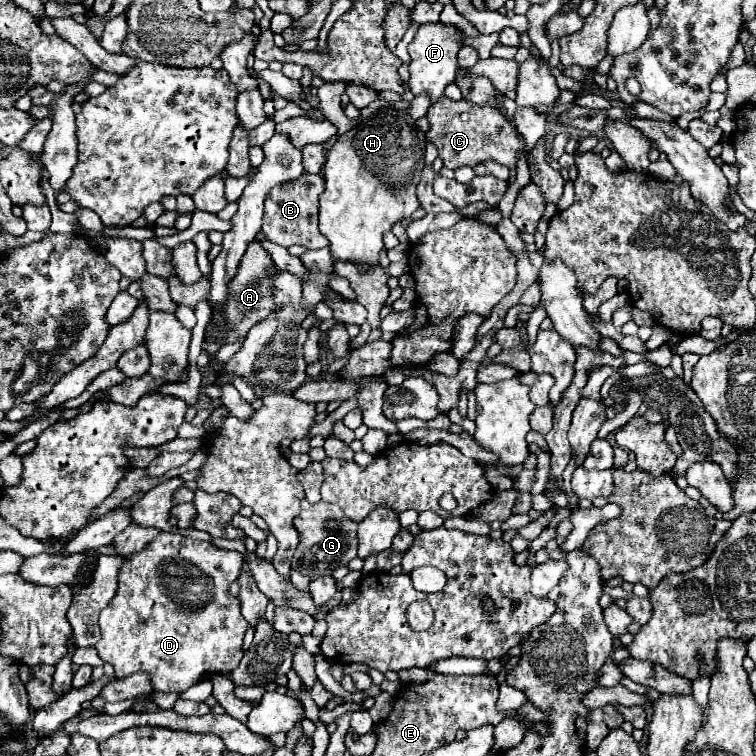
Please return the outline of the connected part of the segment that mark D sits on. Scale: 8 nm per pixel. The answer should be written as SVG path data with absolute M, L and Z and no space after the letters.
M162 532L156 540L150 542L150 546L146 546L142 552L130 554L126 558L126 564L122 566L122 572L118 574L118 592L114 596L114 600L100 612L100 630L102 630L102 640L96 644L96 650L100 654L102 660L110 662L114 666L114 676L116 678L126 678L130 674L136 672L146 672L150 676L150 682L154 686L154 690L158 692L186 692L190 686L198 684L204 676L212 676L212 674L226 674L230 670L234 670L234 666L242 660L242 644L244 644L244 632L248 628L248 622L244 620L244 616L240 614L238 608L238 598L234 598L230 594L230 586L236 582L238 574L242 570L242 554L240 552L228 552L228 550L220 550L216 548L212 542L200 542L194 540L190 536L184 536L180 532Z

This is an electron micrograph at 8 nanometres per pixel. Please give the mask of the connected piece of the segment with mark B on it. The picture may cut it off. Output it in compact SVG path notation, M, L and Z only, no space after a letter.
M302 174L298 180L278 186L270 190L270 196L264 204L264 220L262 220L262 232L266 238L274 244L280 244L284 248L298 244L307 249L329 246L329 242L318 230L318 196L322 194L324 180L316 174Z

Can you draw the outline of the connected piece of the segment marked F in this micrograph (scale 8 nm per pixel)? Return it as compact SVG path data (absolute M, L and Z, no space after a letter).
M422 24L412 40L412 44L408 46L410 52L410 90L414 96L418 94L426 94L430 98L430 102L438 102L444 96L444 88L454 82L458 64L456 64L456 52L462 46L460 40L454 38L458 30L452 26L444 26L444 24Z

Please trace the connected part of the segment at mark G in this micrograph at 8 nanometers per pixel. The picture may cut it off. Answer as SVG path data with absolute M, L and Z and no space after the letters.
M302 500L302 510L294 518L294 526L300 532L300 544L296 548L292 568L304 576L310 576L312 580L332 576L336 568L348 566L348 562L358 554L358 524L346 516L334 516L328 502L310 504L308 500Z

